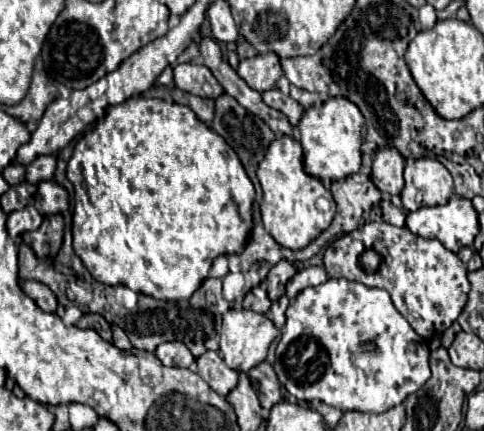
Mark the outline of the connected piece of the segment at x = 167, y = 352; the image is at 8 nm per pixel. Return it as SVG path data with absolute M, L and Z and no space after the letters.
M181 341L161 343L157 347L155 355L159 357L159 361L163 365L175 365L175 367L189 367L195 361L195 357L191 355L191 351Z

